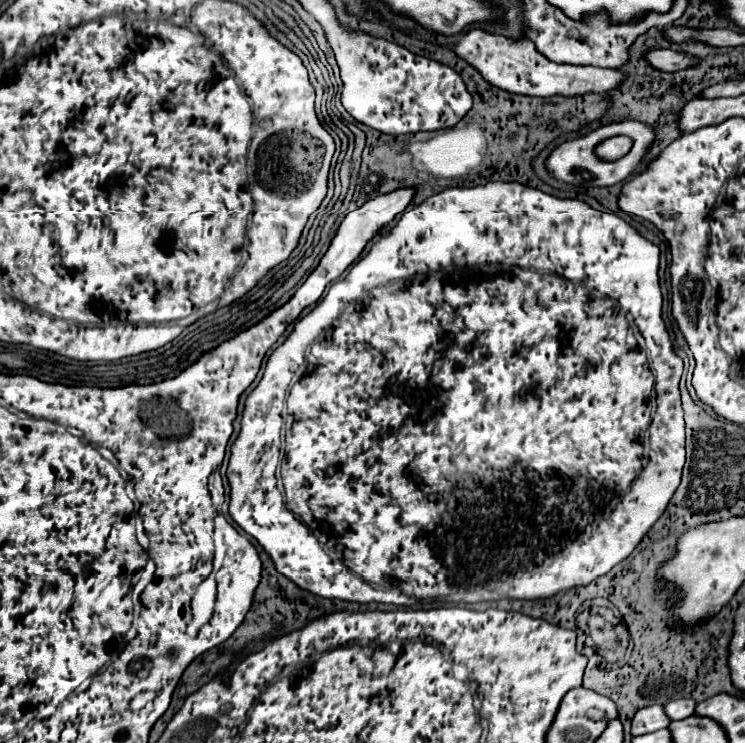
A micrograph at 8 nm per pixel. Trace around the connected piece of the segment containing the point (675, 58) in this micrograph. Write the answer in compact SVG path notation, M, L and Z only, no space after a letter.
M649 50L645 58L647 64L665 72L679 72L679 68L687 68L687 64L695 64L691 56L681 56L681 52L673 52L673 50Z

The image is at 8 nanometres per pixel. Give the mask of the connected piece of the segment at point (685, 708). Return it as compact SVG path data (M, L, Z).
M673 700L665 704L665 714L671 720L683 720L687 716L693 716L695 712L695 702L693 700Z

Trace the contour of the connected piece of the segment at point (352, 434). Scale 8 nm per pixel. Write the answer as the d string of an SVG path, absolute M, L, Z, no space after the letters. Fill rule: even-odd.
M489 182L485 186L473 186L473 188L447 188L427 198L419 206L403 212L399 222L395 222L387 232L383 232L383 236L375 242L369 254L361 258L357 266L351 268L351 272L343 280L335 282L329 288L327 296L307 316L295 322L295 328L289 334L289 338L269 356L267 368L265 368L265 374L259 386L249 394L245 402L241 432L231 446L231 460L227 468L227 480L231 484L231 502L229 502L231 518L265 548L277 572L287 576L299 588L305 588L323 598L339 598L339 600L363 602L363 604L385 602L385 604L395 604L395 606L411 606L415 604L415 600L423 600L423 598L445 598L447 602L475 604L475 602L497 600L497 598L519 598L519 600L549 598L561 590L591 584L599 576L607 574L621 560L625 560L637 548L637 544L643 540L649 528L659 520L659 516L665 512L671 496L675 494L681 482L681 470L685 464L685 422L683 422L683 408L681 394L679 394L683 360L673 352L669 334L661 320L661 312L659 312L661 310L661 288L659 288L657 270L659 270L659 248L655 244L639 236L637 230L629 226L625 220L621 220L619 216L611 212L593 210L591 206L579 200L561 200L555 196L545 196L545 192L523 186L519 182ZM647 422L649 422L651 438L649 438L649 456L645 458L643 436L647 430ZM281 426L285 426L285 448L281 448Z

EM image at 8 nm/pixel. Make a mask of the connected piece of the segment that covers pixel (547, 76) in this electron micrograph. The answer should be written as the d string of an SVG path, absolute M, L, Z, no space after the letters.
M481 28L469 30L467 36L463 36L461 42L457 42L455 52L463 60L467 60L471 66L475 66L489 84L493 84L501 90L513 92L513 94L543 96L543 98L555 96L555 94L561 94L561 96L577 96L577 94L589 94L589 92L605 94L611 88L615 88L615 84L619 84L619 80L623 80L623 74L613 68L551 62L529 40L515 42L511 38L487 34Z

